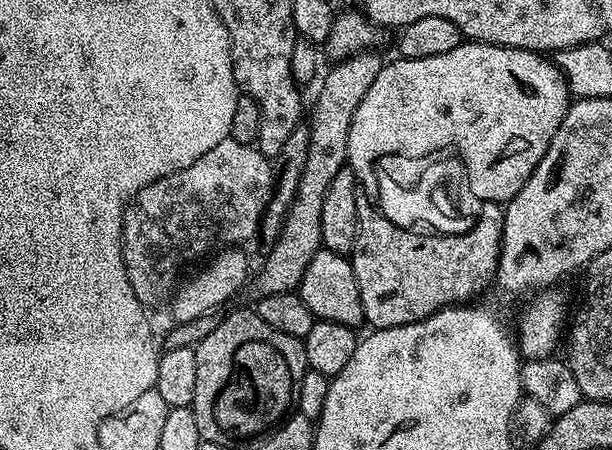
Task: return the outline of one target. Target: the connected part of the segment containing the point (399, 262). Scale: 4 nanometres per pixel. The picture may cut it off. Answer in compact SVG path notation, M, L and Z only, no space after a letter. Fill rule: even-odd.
M364 193L357 194L358 201L358 221L360 228L356 230L356 244L353 245L350 252L354 277L358 285L358 293L362 297L362 309L364 310L364 323L372 329L383 329L385 327L401 327L407 323L421 323L426 317L430 317L435 311L441 311L444 307L453 305L464 305L472 299L487 283L493 282L496 274L496 266L500 264L500 244L504 242L504 207L499 203L484 203L480 210L480 215L476 219L476 224L470 230L462 232L460 235L442 235L439 233L423 233L419 235L419 230L399 227L382 215L370 200L364 196Z

